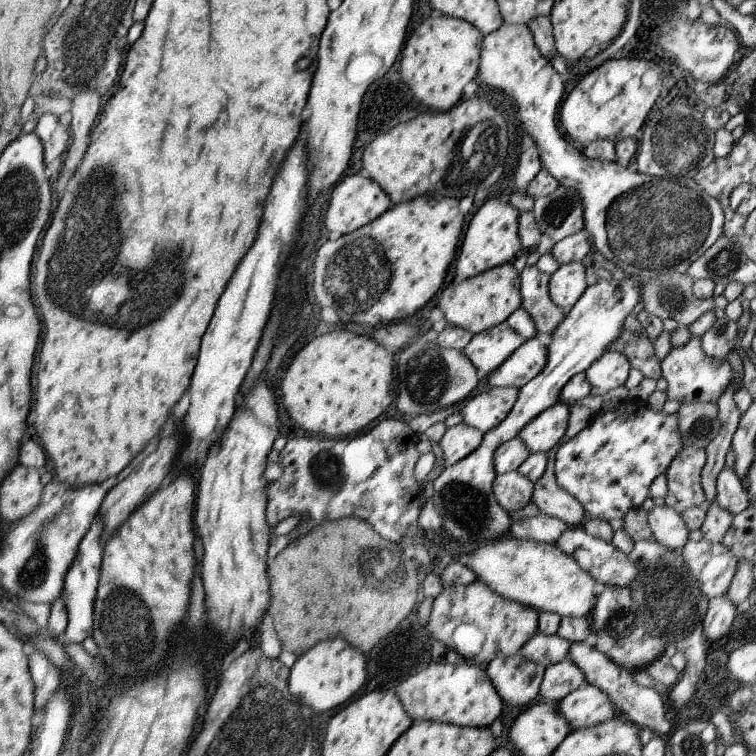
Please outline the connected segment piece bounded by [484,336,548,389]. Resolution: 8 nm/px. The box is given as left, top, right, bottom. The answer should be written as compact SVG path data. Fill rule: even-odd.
M534 336L524 342L512 356L508 357L508 360L502 363L502 366L496 368L484 381L491 387L520 389L544 370L546 362L548 362L548 348Z

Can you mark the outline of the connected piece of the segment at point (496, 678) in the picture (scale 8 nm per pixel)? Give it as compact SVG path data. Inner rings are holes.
M520 653L495 657L485 664L485 669L503 704L514 708L528 706L536 700L545 671L545 668L526 660Z

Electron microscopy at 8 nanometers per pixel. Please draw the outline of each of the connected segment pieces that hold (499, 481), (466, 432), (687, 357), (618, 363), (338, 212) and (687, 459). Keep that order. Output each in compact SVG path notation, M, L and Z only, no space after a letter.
M516 470L496 475L493 492L498 504L509 514L512 514L528 506L532 500L534 485L535 483L527 476Z
M460 423L446 429L446 434L440 440L445 466L460 462L465 456L474 452L483 440L483 432Z
M690 336L688 344L682 348L670 348L668 356L661 361L661 374L668 382L666 394L668 400L676 402L690 403L714 403L724 394L731 382L733 368L731 359L716 360L704 354L700 337Z
M606 351L584 374L588 382L598 388L601 395L606 394L628 380L631 364L628 358L620 352Z
M357 173L342 178L334 186L332 194L330 194L330 200L328 200L328 208L324 212L324 224L326 224L326 228L330 232L336 230L336 232L345 235L376 220L376 218L382 216L391 206L392 204L390 198L388 198L388 194L384 192L383 188L380 188L379 184L376 184L370 177Z
M684 446L680 456L672 460L666 470L668 491L665 505L682 514L696 505L704 505L705 496L701 483L701 472L706 464L706 450Z

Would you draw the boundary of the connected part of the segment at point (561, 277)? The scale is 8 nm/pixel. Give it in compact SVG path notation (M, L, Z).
M581 261L563 264L550 276L550 298L566 313L578 302L586 288L586 266Z

